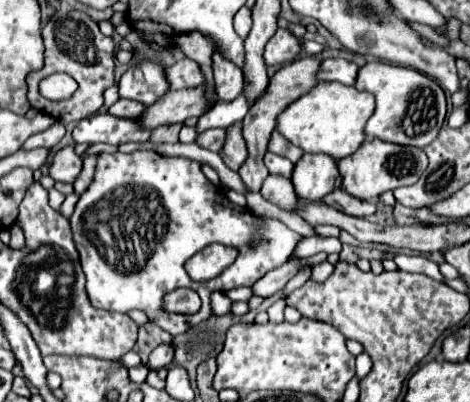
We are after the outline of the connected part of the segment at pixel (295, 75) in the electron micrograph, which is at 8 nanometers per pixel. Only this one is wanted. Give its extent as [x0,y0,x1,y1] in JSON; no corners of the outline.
[239,56,321,192]

